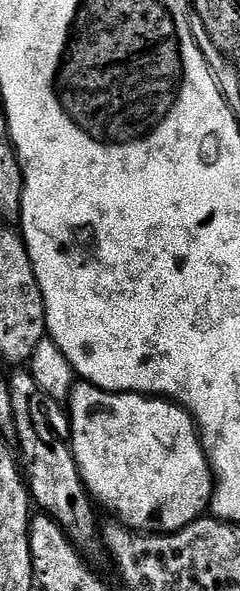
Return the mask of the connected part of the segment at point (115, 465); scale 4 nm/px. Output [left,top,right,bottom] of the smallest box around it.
[68,392,216,534]

